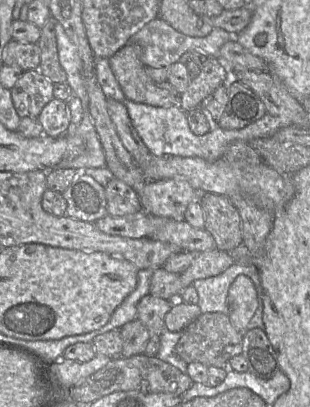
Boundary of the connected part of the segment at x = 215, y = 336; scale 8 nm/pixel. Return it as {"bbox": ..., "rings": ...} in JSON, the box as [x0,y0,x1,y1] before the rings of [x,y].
{"bbox":[176,313,242,366],"rings":[[[202,313],[182,331],[176,353],[187,364],[199,362],[211,366],[225,347],[239,344],[242,338],[228,314]]]}

